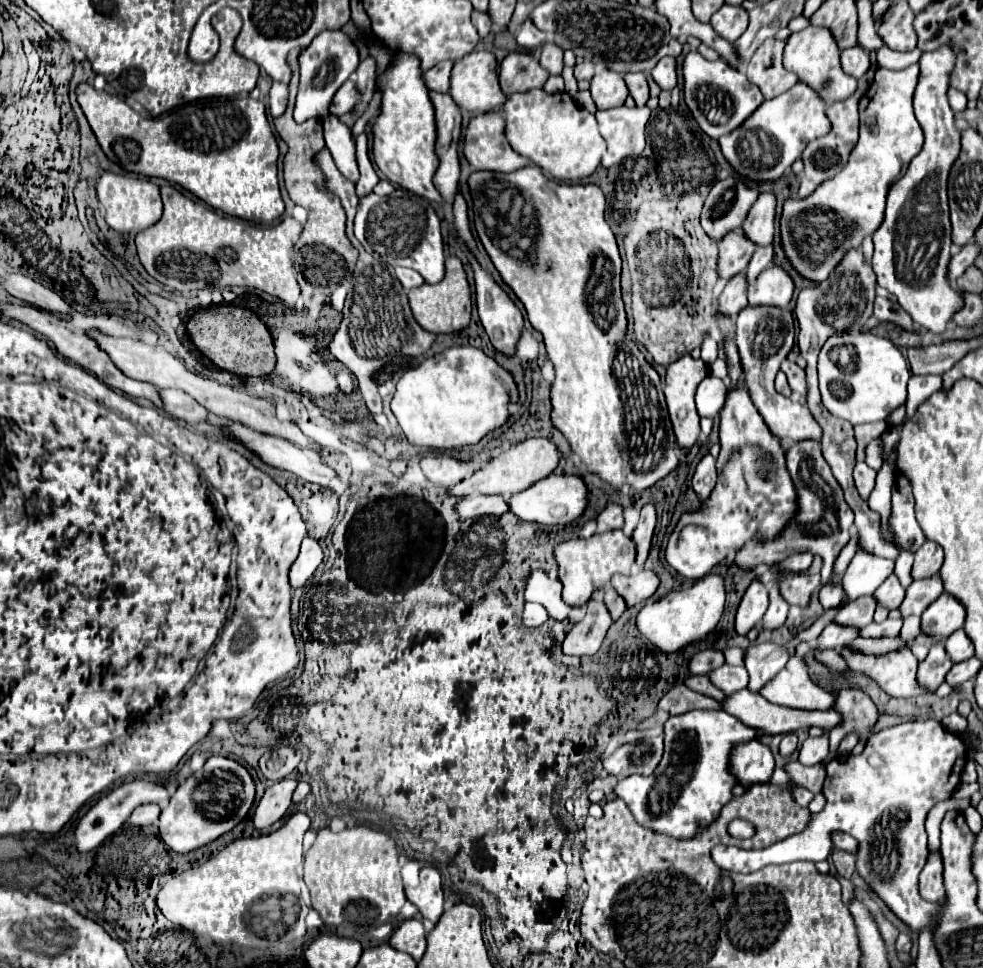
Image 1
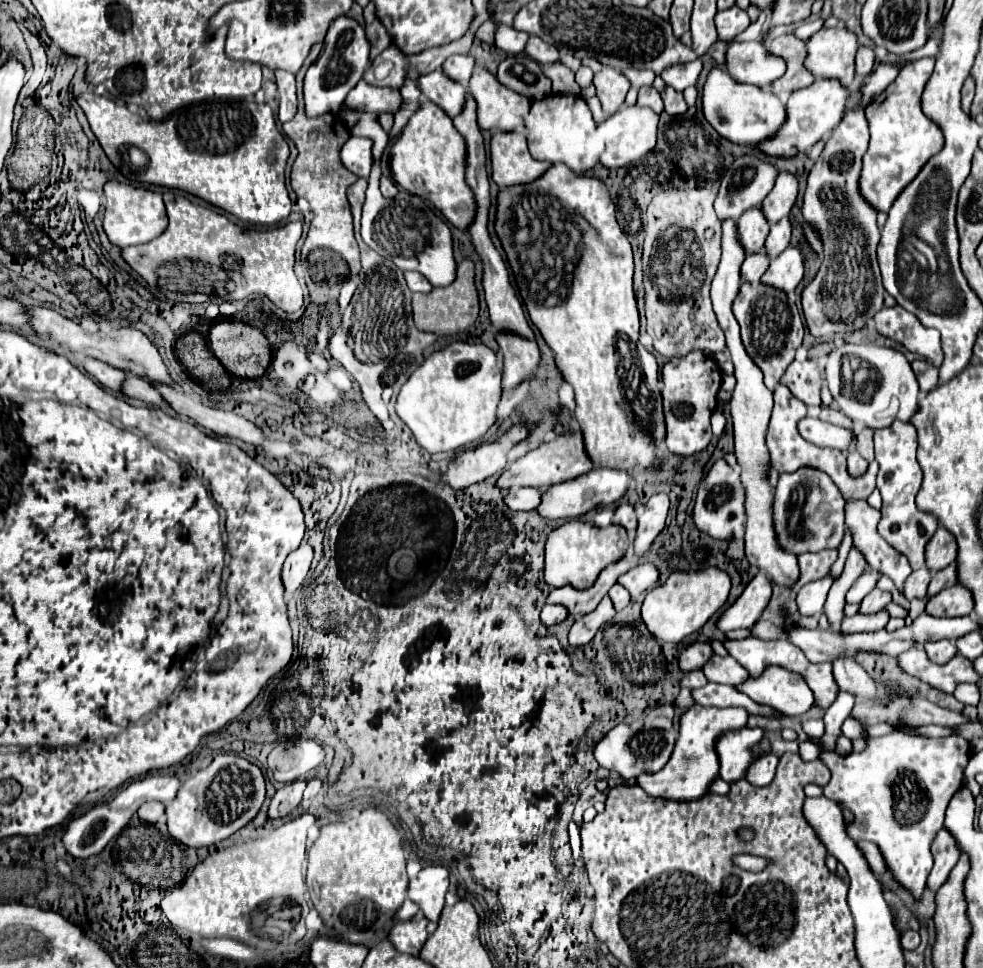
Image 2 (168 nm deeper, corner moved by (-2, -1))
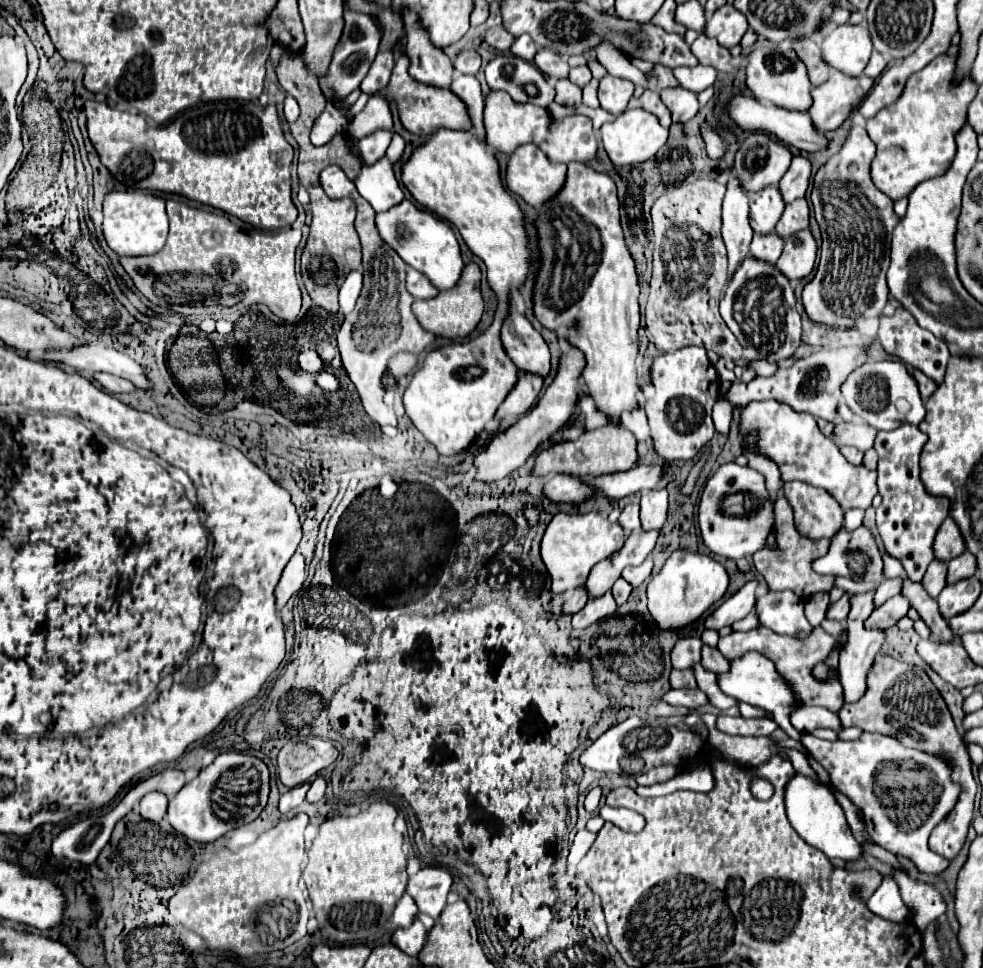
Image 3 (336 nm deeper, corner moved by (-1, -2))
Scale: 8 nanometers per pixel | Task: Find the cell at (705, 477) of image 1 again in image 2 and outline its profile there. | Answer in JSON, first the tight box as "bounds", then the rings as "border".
{"bounds":[694,458,744,540],"border":[[[722,458],[712,464],[708,474],[702,478],[698,492],[696,492],[696,506],[694,506],[694,522],[698,530],[710,534],[712,538],[730,540],[734,530],[744,526],[744,486],[740,482],[740,474],[730,468]]]}

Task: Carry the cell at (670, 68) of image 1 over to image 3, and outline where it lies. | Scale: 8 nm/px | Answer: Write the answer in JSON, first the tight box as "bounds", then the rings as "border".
{"bounds":[673,67,717,93],"border":[[[675,67],[673,75],[677,77],[677,81],[681,83],[683,89],[689,89],[693,93],[701,93],[703,89],[711,87],[717,79],[717,71],[713,67]]]}

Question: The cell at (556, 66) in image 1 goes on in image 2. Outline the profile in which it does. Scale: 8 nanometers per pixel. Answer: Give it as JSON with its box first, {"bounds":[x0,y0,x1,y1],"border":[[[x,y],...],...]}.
{"bounds":[544,62,580,96],"border":[[[556,62],[554,66],[544,66],[544,74],[552,80],[554,94],[576,96],[580,92],[580,86],[574,82],[574,72],[562,62]]]}

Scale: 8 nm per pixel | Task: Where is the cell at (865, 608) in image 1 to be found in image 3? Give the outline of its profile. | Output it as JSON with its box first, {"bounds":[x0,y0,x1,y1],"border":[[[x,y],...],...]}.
{"bounds":[875,579,903,607],"border":[[[885,579],[885,581],[879,585],[879,589],[875,591],[875,605],[879,607],[879,605],[885,603],[887,599],[895,597],[897,593],[901,593],[901,587],[903,587],[901,579]]]}

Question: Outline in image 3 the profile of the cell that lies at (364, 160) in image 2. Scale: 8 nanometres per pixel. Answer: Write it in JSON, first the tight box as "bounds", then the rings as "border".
{"bounds":[359,129,393,165],"border":[[[377,129],[371,135],[363,137],[359,141],[359,149],[361,149],[361,157],[365,159],[365,163],[371,165],[377,159],[381,159],[385,155],[391,139],[393,139],[393,131],[385,131],[385,129]]]}

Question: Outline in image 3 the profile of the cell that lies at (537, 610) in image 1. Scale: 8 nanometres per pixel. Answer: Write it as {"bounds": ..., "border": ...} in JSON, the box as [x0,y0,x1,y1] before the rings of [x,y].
{"bounds":[563,587,589,613],"border":[[[577,587],[569,593],[565,593],[565,605],[563,611],[565,613],[577,613],[581,607],[585,607],[585,603],[589,601],[589,593],[585,587]]]}

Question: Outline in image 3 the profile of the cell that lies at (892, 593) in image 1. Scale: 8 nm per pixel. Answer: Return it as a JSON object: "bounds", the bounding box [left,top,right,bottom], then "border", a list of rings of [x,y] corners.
{"bounds":[923,559,947,599],"border":[[[935,559],[935,561],[929,565],[929,569],[927,569],[925,577],[923,577],[923,587],[927,589],[927,593],[929,593],[933,599],[937,599],[937,595],[939,595],[939,593],[943,591],[943,587],[947,585],[947,583],[945,583],[945,575],[947,575],[947,563]]]}

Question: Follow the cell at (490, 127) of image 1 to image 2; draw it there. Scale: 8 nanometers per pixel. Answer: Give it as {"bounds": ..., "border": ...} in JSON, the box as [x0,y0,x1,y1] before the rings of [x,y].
{"bounds":[490,130,550,186],"border":[[[520,130],[494,132],[490,138],[492,180],[498,186],[528,184],[544,174],[550,162],[534,160],[526,146],[526,134]]]}

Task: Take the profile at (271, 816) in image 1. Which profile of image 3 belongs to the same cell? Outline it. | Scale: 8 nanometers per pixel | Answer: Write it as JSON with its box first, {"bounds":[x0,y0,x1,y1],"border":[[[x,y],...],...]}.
{"bounds":[279,783,309,813],"border":[[[303,783],[301,787],[293,787],[287,793],[283,793],[281,795],[281,801],[279,801],[279,811],[281,813],[289,813],[291,809],[299,807],[305,801],[307,791],[309,791],[309,783]]]}

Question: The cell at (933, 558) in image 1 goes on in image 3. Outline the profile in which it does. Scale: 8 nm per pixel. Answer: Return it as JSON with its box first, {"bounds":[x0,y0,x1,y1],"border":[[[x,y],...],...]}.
{"bounds":[933,517,965,563],"border":[[[947,517],[943,521],[943,525],[939,527],[933,549],[935,549],[935,557],[945,563],[965,551],[965,541],[963,541],[961,531],[959,531],[957,523],[953,521],[953,517]]]}

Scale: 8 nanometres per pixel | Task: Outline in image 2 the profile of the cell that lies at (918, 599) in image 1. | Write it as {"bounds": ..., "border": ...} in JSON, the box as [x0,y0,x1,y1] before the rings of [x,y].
{"bounds":[928,564,956,598],"border":[[[950,564],[944,570],[934,572],[934,576],[930,580],[930,586],[928,586],[928,598],[934,596],[934,594],[938,594],[944,588],[954,586],[954,584],[956,584],[956,564]]]}

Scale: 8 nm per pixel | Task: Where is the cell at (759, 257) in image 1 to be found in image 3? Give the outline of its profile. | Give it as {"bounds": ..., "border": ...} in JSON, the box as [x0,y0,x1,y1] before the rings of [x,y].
{"bounds":[775,197,809,237],"border":[[[803,197],[785,207],[775,229],[781,237],[789,237],[807,227],[809,227],[809,205],[807,205],[807,199]]]}

